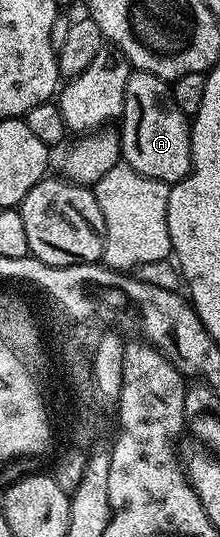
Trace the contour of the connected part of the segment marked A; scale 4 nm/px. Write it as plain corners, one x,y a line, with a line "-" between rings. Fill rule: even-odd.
132,69
125,88
125,100
123,101
123,113
121,115
122,122
122,161
137,172
141,172
141,176
149,176
153,180
174,184
191,173
191,127
189,118
188,115
181,112
181,108
177,108
177,104
171,99
171,87
168,79
153,76
153,72

